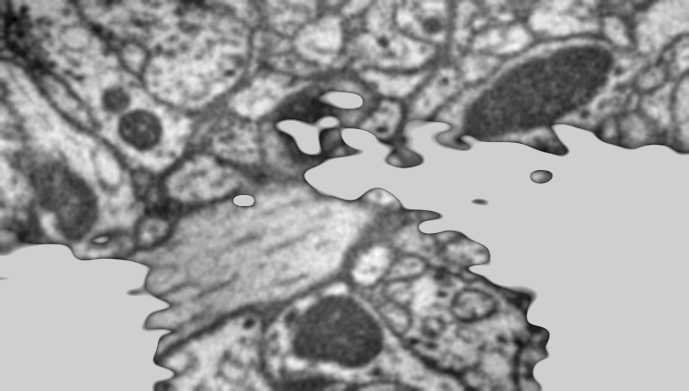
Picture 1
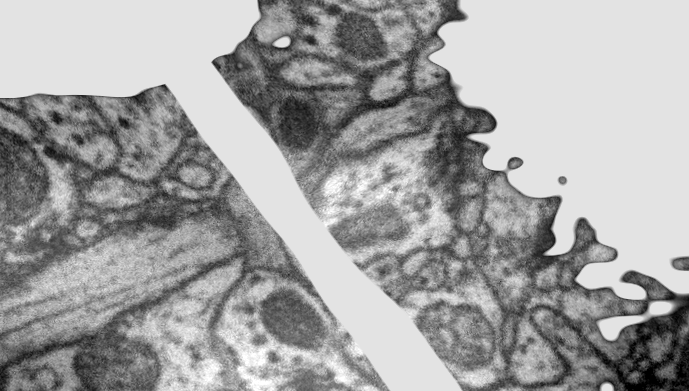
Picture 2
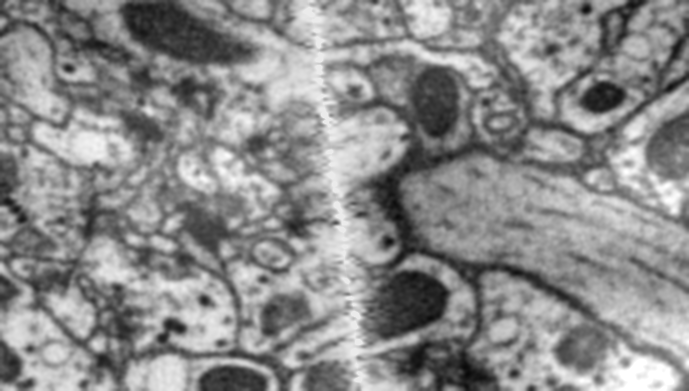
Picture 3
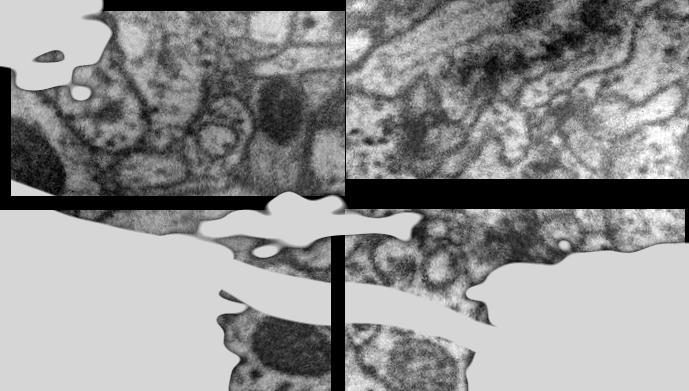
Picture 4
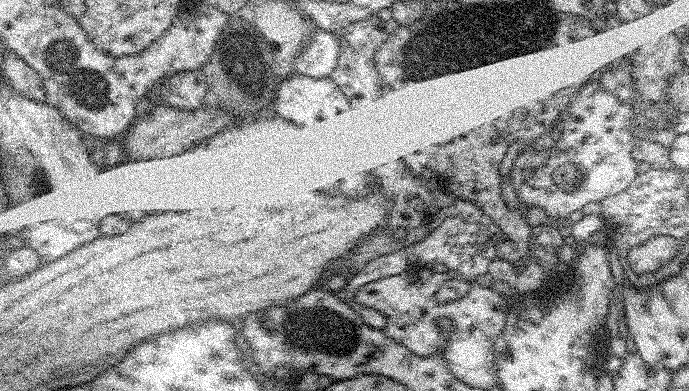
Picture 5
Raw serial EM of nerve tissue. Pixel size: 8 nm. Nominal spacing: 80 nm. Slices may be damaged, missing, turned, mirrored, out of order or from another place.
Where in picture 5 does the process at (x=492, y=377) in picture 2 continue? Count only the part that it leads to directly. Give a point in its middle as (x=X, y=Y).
(x=408, y=296)

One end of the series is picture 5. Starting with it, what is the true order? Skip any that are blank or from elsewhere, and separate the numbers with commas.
5, 1, 3, 4, 2

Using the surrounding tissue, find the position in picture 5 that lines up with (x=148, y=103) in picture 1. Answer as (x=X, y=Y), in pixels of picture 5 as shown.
(x=95, y=60)

